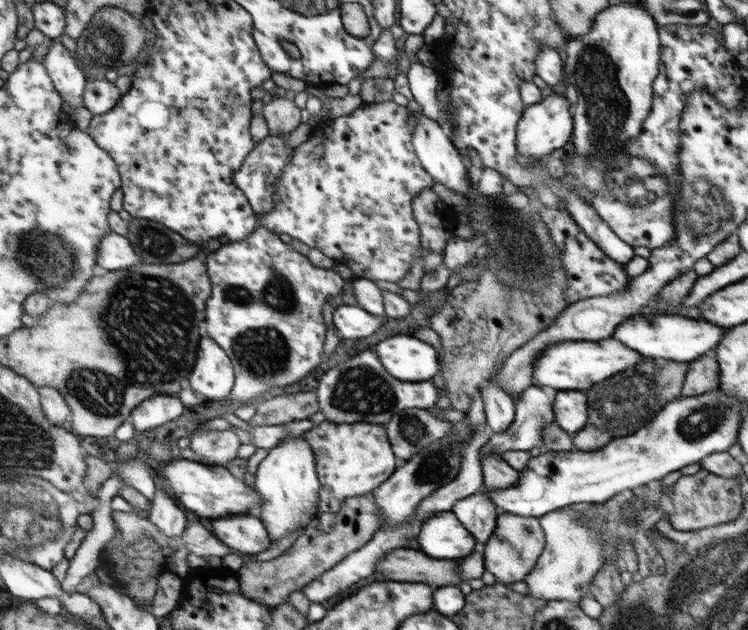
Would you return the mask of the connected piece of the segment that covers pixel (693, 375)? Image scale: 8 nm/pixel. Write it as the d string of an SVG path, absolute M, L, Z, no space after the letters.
M708 351L692 360L692 366L688 364L688 372L683 383L682 396L698 396L710 389L718 388L720 383L720 368L716 362L716 352Z

